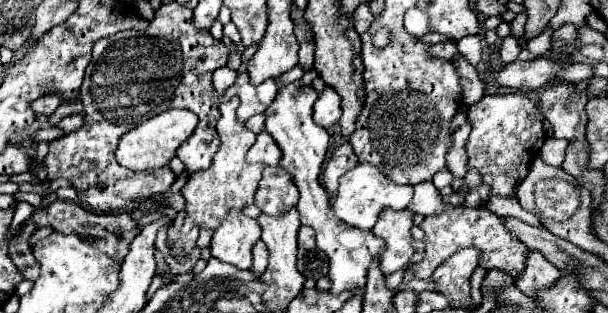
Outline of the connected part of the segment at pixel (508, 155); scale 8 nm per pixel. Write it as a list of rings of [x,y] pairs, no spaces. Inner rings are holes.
[[[524,93],[484,95],[478,103],[468,107],[468,121],[472,123],[466,141],[468,169],[476,169],[484,183],[492,185],[492,195],[516,195],[516,187],[526,177],[532,159],[544,145],[544,115]]]

